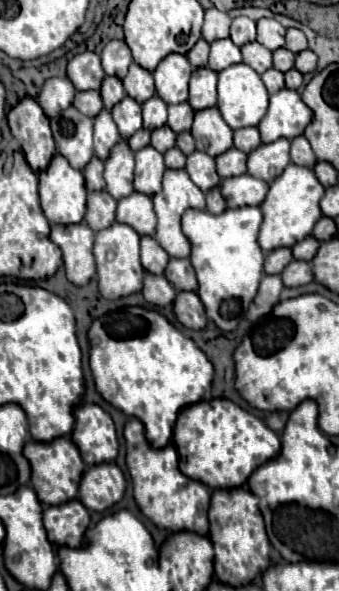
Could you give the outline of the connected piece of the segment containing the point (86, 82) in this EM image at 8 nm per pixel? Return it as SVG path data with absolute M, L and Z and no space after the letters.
M95 52L75 54L67 64L67 78L73 82L75 90L99 90L105 78L99 56Z

